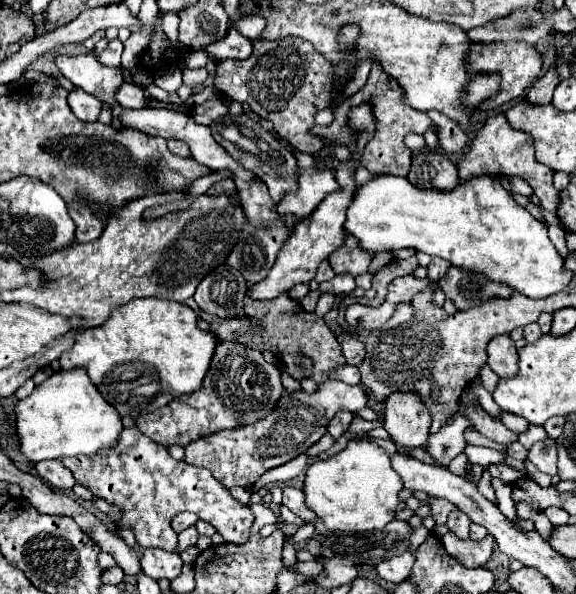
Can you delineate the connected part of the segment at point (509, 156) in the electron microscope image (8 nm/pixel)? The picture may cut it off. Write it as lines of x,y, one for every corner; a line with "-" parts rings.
497,113
487,119
487,123
479,129
477,137
473,139
469,153
459,161
457,169
459,169
461,179
471,179
475,175
495,175
495,177
519,175
533,187
535,195
541,199
543,209
547,209
551,213
555,213
555,209
557,209
559,193
553,187
553,169
547,169
547,165
543,165
535,159
531,135
513,129
503,113

